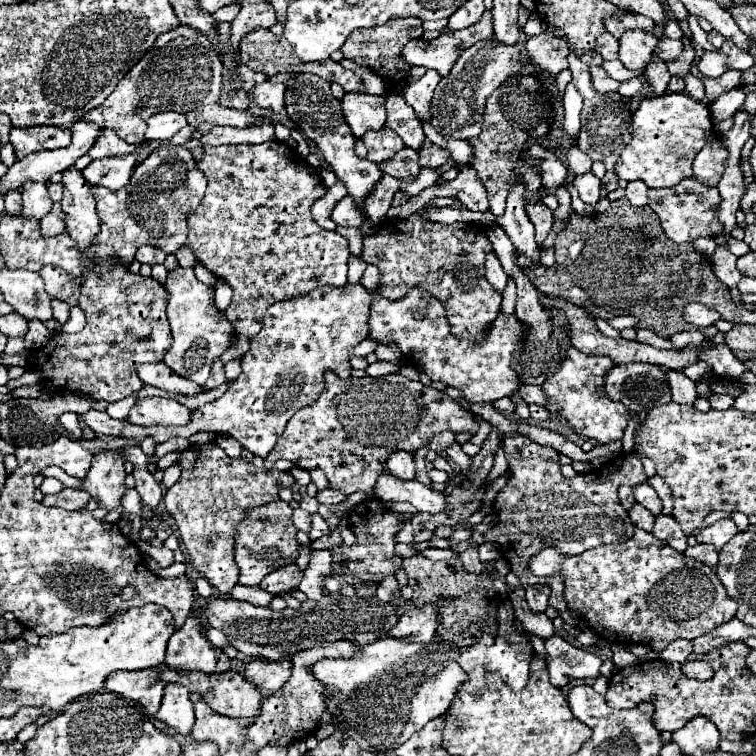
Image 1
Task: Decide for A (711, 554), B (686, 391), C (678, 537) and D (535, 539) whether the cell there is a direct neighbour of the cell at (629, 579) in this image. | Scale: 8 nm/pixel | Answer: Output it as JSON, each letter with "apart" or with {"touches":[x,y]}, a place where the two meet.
{"A":{"touches":[698,560]},"B":"apart","C":{"touches":[666,543]},"D":{"touches":[569,555]}}

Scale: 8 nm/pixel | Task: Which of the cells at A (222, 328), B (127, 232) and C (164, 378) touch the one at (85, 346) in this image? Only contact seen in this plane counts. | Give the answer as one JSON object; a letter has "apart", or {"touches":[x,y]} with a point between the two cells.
{"A":{"touches":[168,322]},"B":{"touches":[107,266]},"C":{"touches":[140,365]}}

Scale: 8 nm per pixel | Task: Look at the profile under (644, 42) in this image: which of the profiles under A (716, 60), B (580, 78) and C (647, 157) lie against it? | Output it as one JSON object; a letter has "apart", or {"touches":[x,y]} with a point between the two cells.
{"A":"apart","B":"apart","C":"apart"}

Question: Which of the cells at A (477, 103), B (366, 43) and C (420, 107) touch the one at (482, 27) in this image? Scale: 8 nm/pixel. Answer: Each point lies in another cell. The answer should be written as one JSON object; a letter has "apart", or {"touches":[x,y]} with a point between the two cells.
{"A":{"touches":[464,50]},"B":{"touches":[404,47]},"C":{"touches":[436,72]}}

